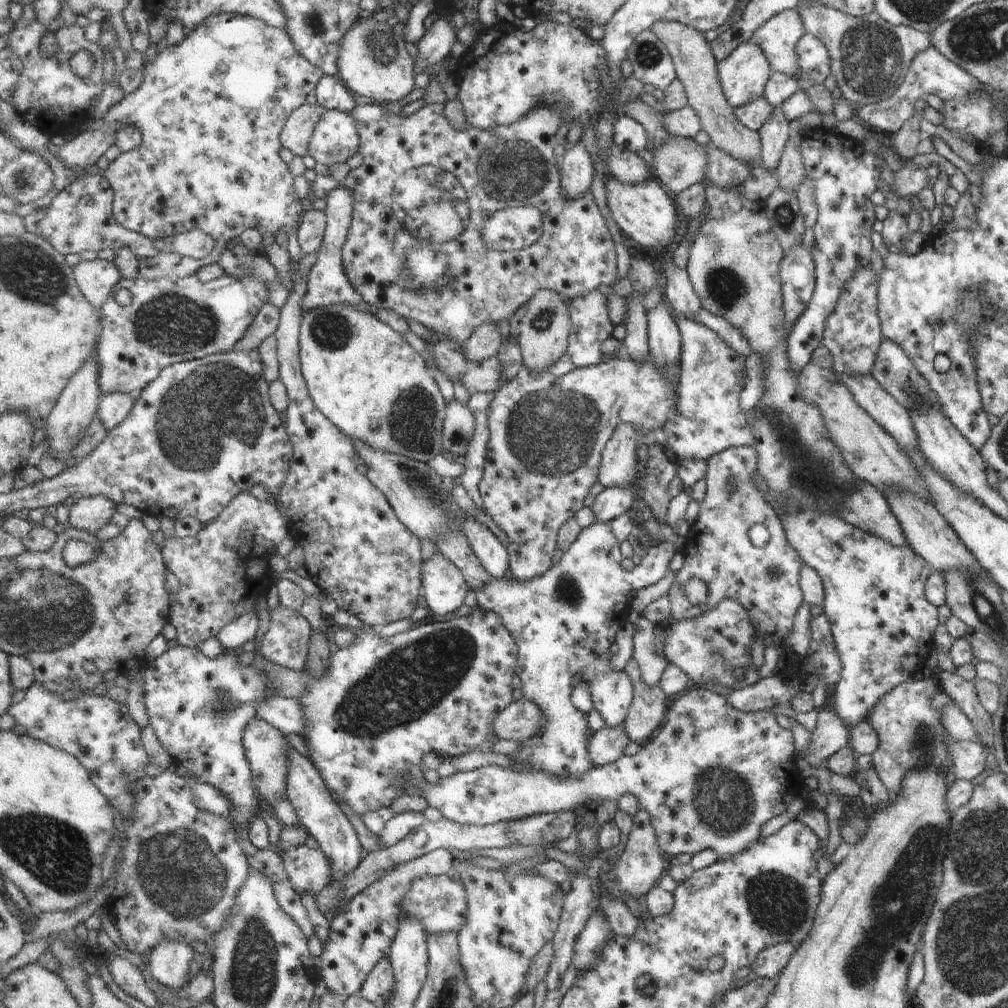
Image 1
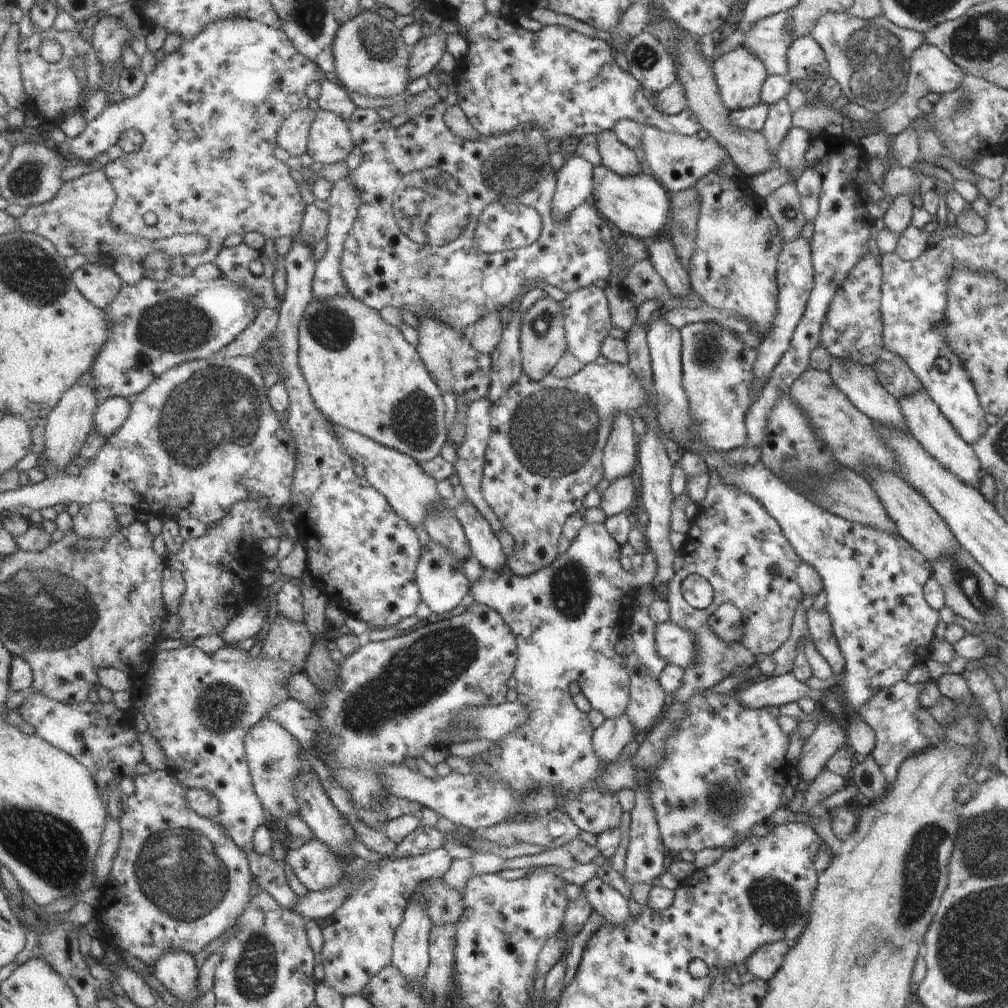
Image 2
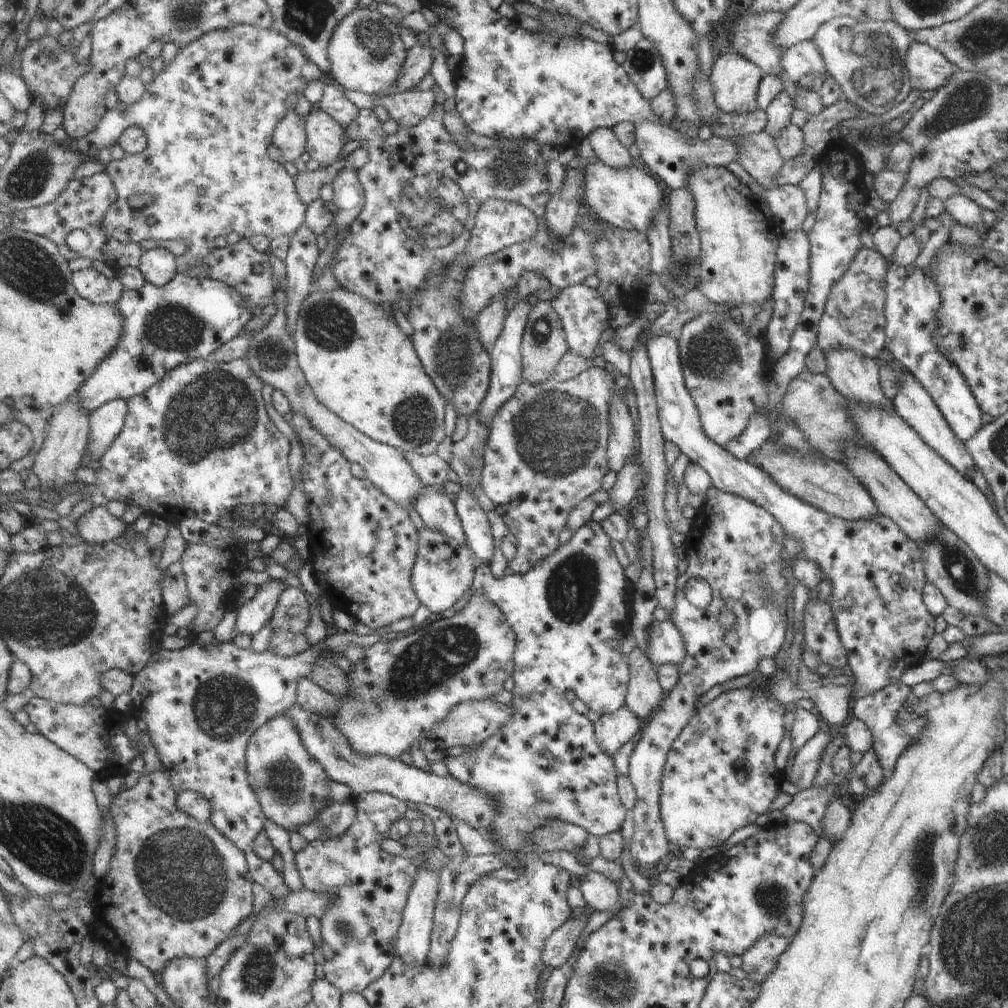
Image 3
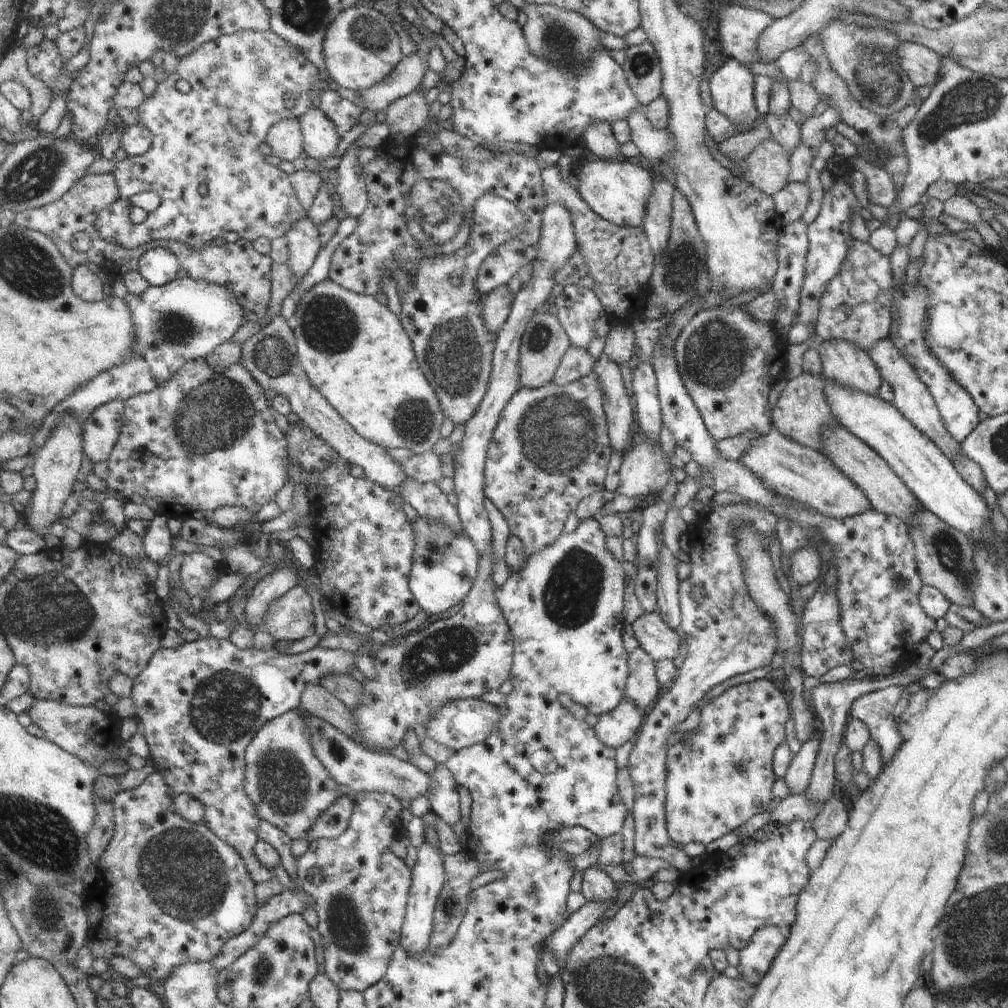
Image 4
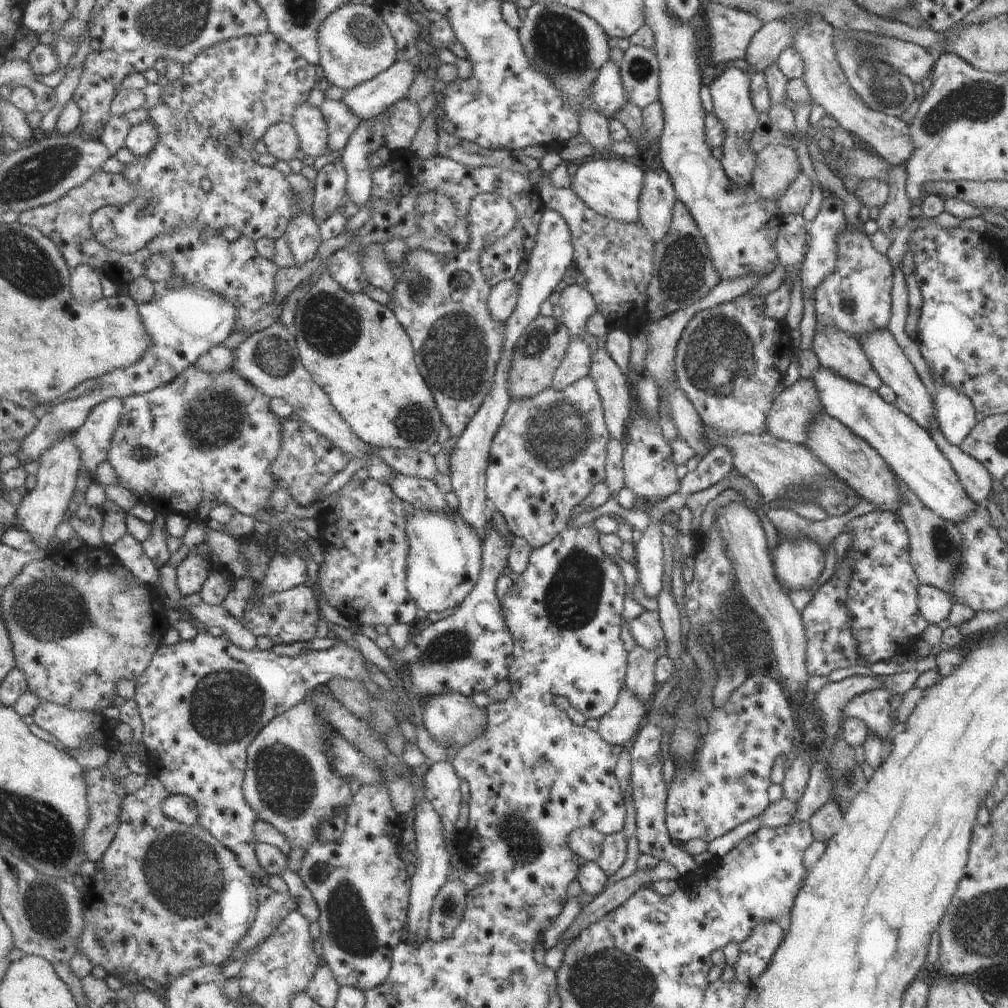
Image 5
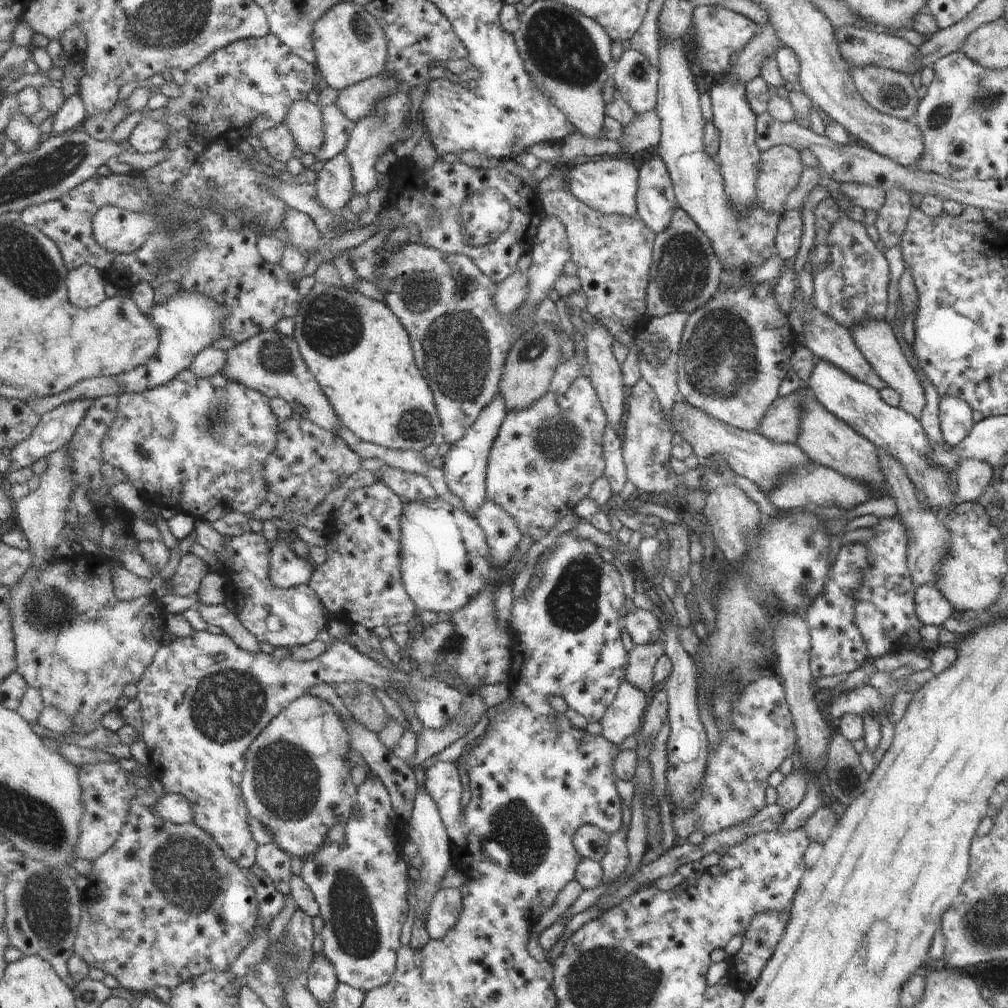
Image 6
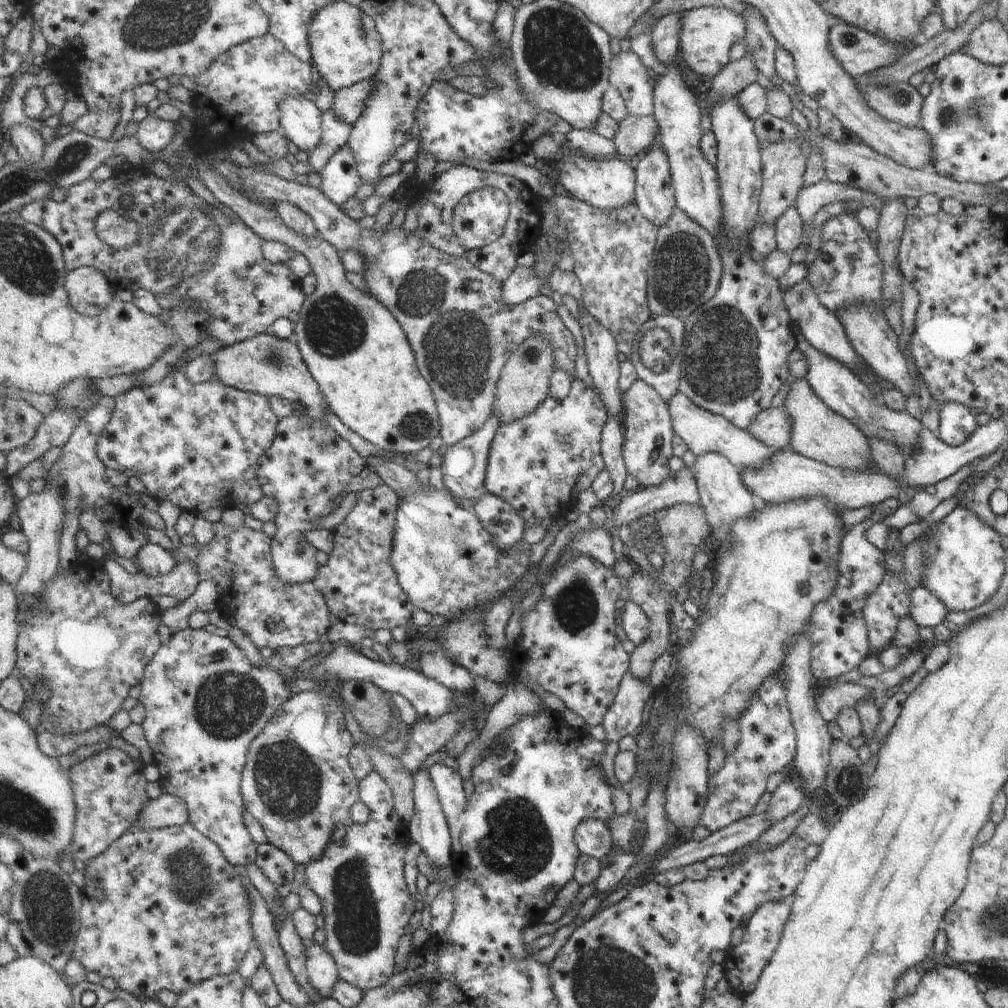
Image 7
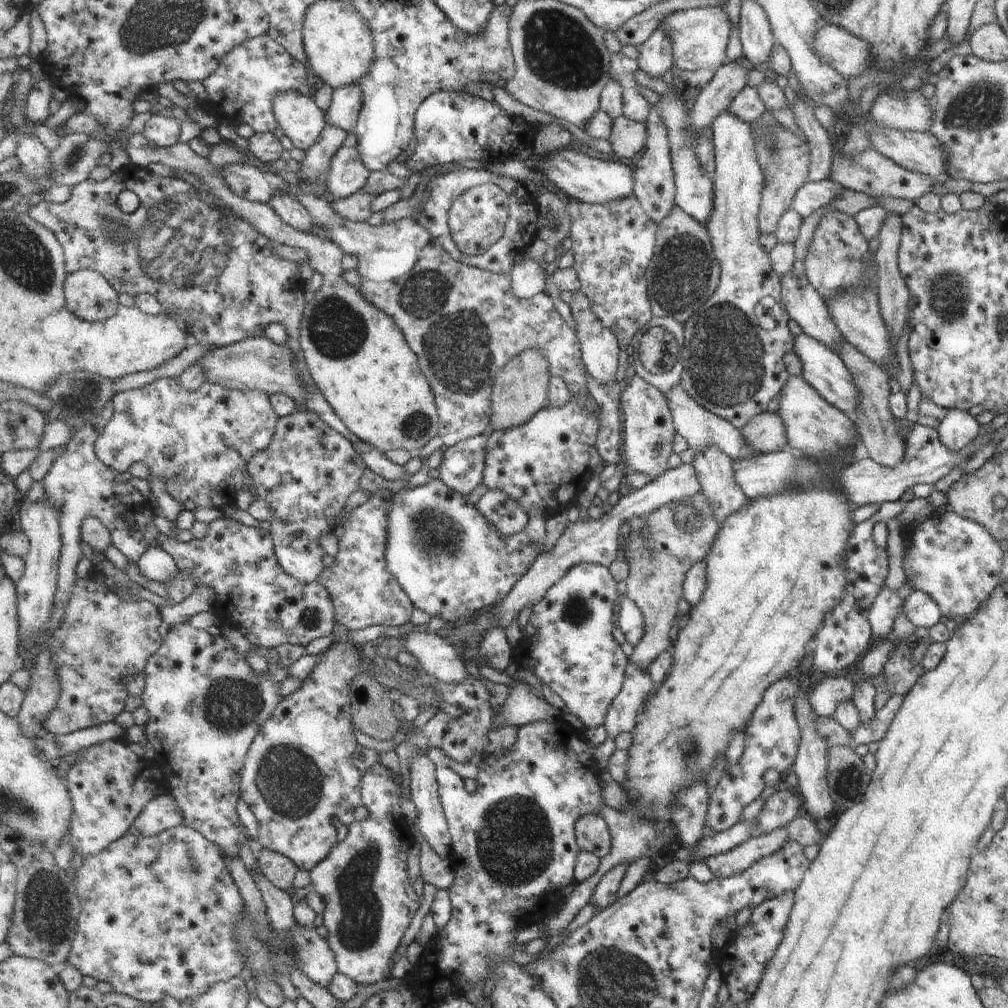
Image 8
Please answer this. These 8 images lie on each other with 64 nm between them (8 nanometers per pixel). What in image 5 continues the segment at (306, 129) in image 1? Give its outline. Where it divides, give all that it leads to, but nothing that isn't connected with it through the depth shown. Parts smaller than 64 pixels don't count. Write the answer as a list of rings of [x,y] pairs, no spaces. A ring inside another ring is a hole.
[[[277,123],[273,125],[263,138],[267,146],[267,159],[284,160],[289,162],[299,154],[301,141],[295,126],[291,123]]]

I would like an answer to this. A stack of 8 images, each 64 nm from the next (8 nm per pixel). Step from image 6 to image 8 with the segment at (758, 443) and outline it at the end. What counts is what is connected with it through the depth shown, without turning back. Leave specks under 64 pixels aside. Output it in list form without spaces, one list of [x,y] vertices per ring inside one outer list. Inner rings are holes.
[[[681,384],[675,386],[671,392],[666,394],[669,406],[674,418],[676,432],[681,434],[693,450],[703,450],[705,446],[715,446],[717,450],[721,450],[725,456],[728,456],[732,461],[741,460],[741,458],[749,458],[753,454],[757,454],[745,440],[743,436],[737,432],[734,426],[731,426],[727,420],[723,420],[704,408],[701,408],[692,396],[689,396]]]

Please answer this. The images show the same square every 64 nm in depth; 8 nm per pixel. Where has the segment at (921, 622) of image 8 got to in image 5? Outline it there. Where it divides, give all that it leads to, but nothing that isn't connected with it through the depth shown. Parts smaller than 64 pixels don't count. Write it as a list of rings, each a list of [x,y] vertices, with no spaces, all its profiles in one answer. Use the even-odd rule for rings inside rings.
[[[918,585],[916,590],[917,610],[928,625],[936,625],[949,616],[952,602],[943,591],[931,585]]]

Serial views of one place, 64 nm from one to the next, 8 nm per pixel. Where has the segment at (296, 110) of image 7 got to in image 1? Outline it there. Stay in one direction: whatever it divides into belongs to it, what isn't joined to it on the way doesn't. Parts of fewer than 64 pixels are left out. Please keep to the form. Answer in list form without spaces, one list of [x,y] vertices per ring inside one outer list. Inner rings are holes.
[[[339,109],[327,110],[314,131],[310,156],[328,168],[342,166],[360,153],[362,139],[358,120],[352,113]]]

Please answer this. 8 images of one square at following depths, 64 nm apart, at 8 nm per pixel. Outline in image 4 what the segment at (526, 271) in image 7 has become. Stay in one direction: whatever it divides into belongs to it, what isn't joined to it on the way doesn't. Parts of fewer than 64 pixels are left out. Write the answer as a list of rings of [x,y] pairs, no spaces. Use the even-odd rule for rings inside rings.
[[[499,286],[483,299],[483,320],[491,334],[498,334],[511,314],[516,295],[507,286]]]

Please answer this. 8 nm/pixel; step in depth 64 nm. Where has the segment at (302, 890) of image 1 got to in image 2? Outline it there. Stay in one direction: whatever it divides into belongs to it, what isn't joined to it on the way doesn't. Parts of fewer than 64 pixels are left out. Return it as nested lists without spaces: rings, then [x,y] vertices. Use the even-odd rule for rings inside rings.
[[[313,838],[300,848],[288,849],[285,855],[286,864],[309,892],[332,888],[346,877],[357,875],[364,878],[342,909],[325,922],[322,930],[324,981],[343,997],[362,995],[371,978],[392,965],[396,934],[419,884],[430,879],[443,879],[454,862],[444,847],[409,859],[389,858],[373,852],[359,840],[354,843],[354,848],[355,857],[341,859],[325,844]]]

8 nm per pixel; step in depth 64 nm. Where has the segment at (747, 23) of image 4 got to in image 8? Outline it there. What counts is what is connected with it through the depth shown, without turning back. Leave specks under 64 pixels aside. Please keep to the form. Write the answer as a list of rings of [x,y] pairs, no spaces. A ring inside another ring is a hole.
[[[697,7],[694,9],[677,10],[663,16],[658,23],[657,30],[665,30],[669,40],[673,42],[673,62],[675,67],[683,70],[697,70],[697,68],[719,68],[727,65],[725,45],[729,36],[730,22],[724,7]]]

